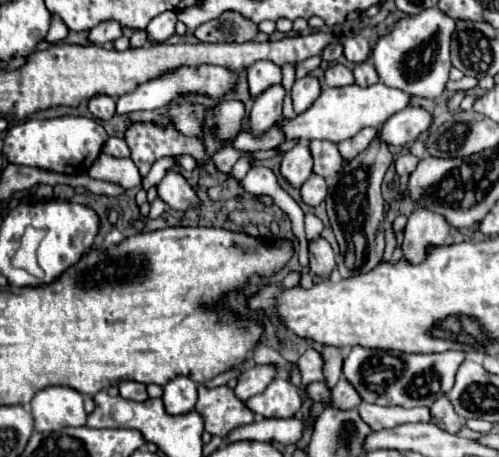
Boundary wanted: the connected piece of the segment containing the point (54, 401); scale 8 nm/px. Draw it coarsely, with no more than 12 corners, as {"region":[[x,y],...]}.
{"region":[[64,386],[32,400],[36,432],[84,426],[84,396]]}

